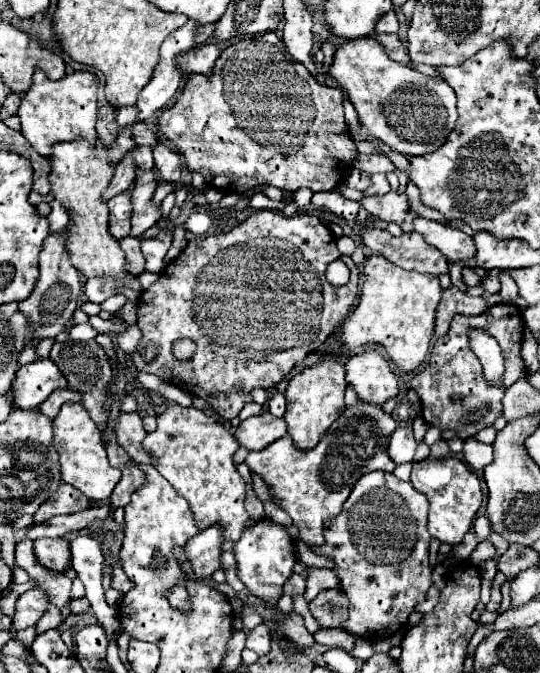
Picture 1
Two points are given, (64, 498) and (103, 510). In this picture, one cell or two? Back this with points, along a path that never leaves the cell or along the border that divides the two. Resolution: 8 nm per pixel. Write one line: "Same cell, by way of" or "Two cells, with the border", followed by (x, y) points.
Two cells, with the border (34, 524), (46, 523), (56, 516), (80, 513), (93, 506)

